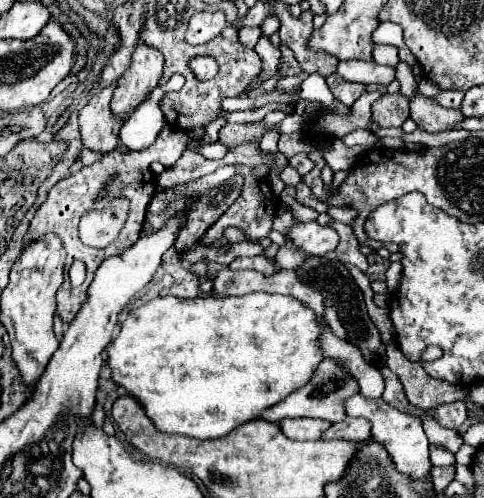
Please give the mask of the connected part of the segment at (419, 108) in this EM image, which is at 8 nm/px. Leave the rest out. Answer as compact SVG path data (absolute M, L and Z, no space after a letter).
M417 95L411 101L411 119L425 131L433 133L433 131L453 129L457 123L465 119L465 115L459 109L445 109L433 103L429 97Z

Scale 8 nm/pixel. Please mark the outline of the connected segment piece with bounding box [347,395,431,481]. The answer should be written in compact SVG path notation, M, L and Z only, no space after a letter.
M355 395L355 399L347 399L347 415L351 417L365 417L371 421L371 431L375 443L383 445L395 465L395 469L413 479L413 481L425 481L429 479L431 461L429 461L429 443L425 437L425 431L421 427L421 421L405 415L401 411L393 411L393 407L387 407L383 399L365 399L363 395Z

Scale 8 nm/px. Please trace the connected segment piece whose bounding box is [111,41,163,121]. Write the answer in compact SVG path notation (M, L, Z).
M137 41L129 71L119 79L111 99L111 113L115 119L127 121L133 111L149 97L159 85L163 75L163 55Z

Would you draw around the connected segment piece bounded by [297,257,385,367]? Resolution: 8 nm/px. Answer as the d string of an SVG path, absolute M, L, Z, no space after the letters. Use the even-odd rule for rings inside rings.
M307 257L305 263L301 265L301 269L297 269L297 275L309 287L315 287L315 291L325 295L325 299L333 303L333 307L337 309L339 319L341 319L341 323L343 323L343 327L347 331L347 341L361 351L365 363L369 363L373 367L383 367L385 365L385 345L381 343L379 331L373 325L373 321L369 319L369 315L367 315L363 293L357 287L357 283L353 281L347 267L341 265L339 261L333 261L333 259L327 259L327 257Z

